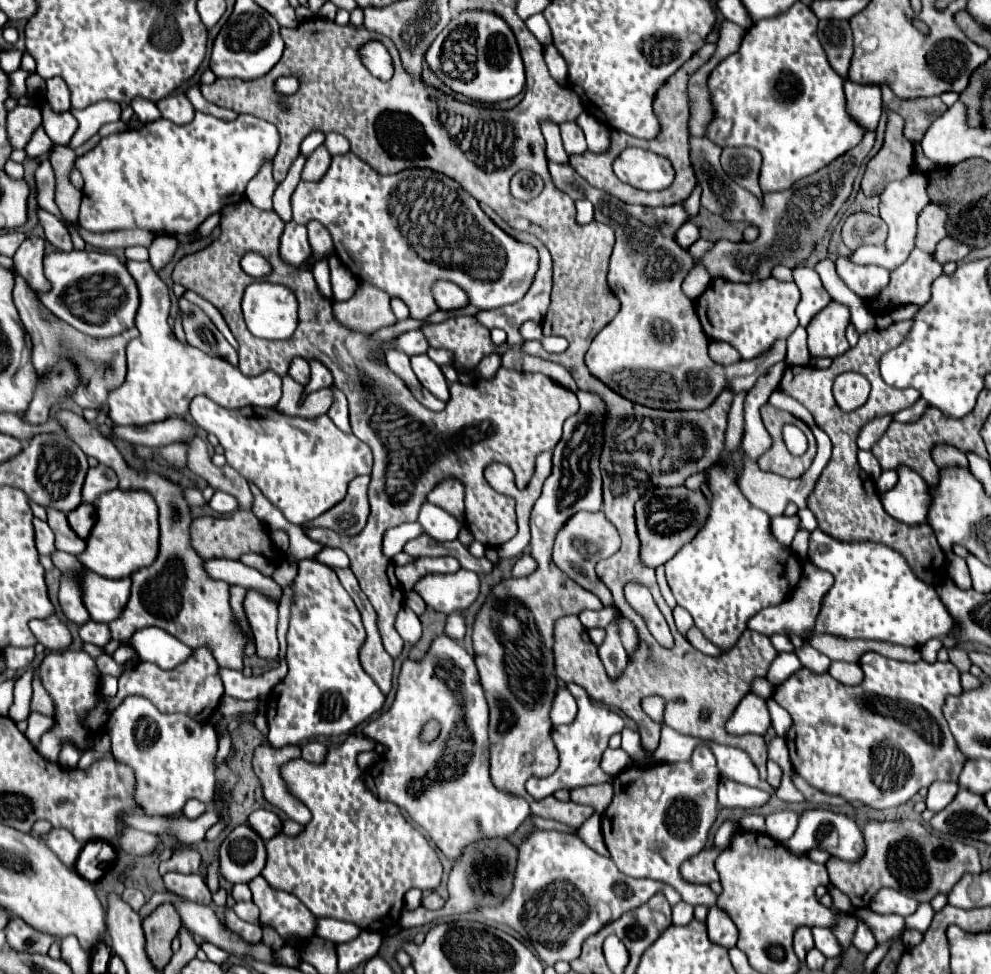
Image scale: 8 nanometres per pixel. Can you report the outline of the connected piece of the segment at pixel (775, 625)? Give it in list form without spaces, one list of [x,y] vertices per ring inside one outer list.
[[[806,563],[804,573],[802,573],[802,581],[796,585],[790,601],[782,601],[782,605],[772,605],[772,607],[762,609],[758,615],[754,615],[748,621],[748,627],[758,633],[764,633],[764,635],[794,631],[798,637],[804,637],[804,631],[812,629],[814,619],[820,611],[820,601],[826,595],[826,591],[832,587],[832,583],[834,583],[834,577],[828,571],[822,571],[822,569],[814,567],[812,563]]]

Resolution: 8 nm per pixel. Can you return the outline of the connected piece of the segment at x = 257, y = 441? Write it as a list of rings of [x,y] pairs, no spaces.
[[[194,397],[190,413],[198,427],[218,437],[228,465],[254,481],[262,495],[296,525],[332,509],[346,497],[348,483],[358,475],[370,475],[372,469],[370,447],[352,433],[342,433],[328,415],[310,421],[264,407],[224,409],[208,397]]]

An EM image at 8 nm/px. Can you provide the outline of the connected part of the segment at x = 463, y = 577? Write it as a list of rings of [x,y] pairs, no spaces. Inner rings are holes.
[[[460,569],[456,573],[428,573],[422,577],[414,591],[422,595],[428,607],[450,615],[458,607],[469,607],[480,591],[480,579],[474,571]]]

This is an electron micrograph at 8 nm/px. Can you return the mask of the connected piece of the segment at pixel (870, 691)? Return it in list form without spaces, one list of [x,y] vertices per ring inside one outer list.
[[[864,653],[860,657],[860,665],[864,671],[864,681],[860,685],[842,685],[830,673],[814,673],[802,667],[774,689],[772,699],[792,717],[792,727],[786,733],[786,743],[794,771],[802,775],[812,787],[824,793],[840,795],[850,803],[860,801],[872,809],[902,805],[914,797],[918,789],[928,787],[936,779],[958,781],[966,757],[960,753],[946,725],[946,719],[942,717],[942,705],[946,695],[962,693],[960,671],[950,661],[906,663],[882,657],[878,653]]]

